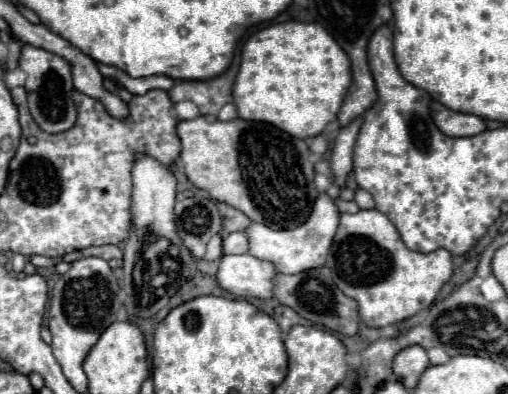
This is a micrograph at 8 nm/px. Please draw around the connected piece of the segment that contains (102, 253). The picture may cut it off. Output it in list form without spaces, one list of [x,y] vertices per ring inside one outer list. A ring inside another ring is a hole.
[[[101,245],[101,247],[85,247],[83,257],[101,257],[105,261],[109,259],[123,259],[123,253],[117,245]]]

